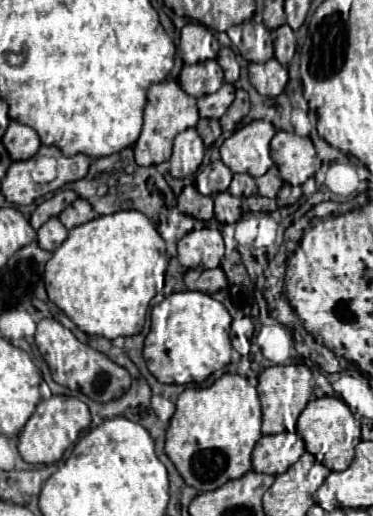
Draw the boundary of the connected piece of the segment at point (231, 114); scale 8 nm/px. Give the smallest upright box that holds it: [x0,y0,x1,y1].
[220,89,250,137]

